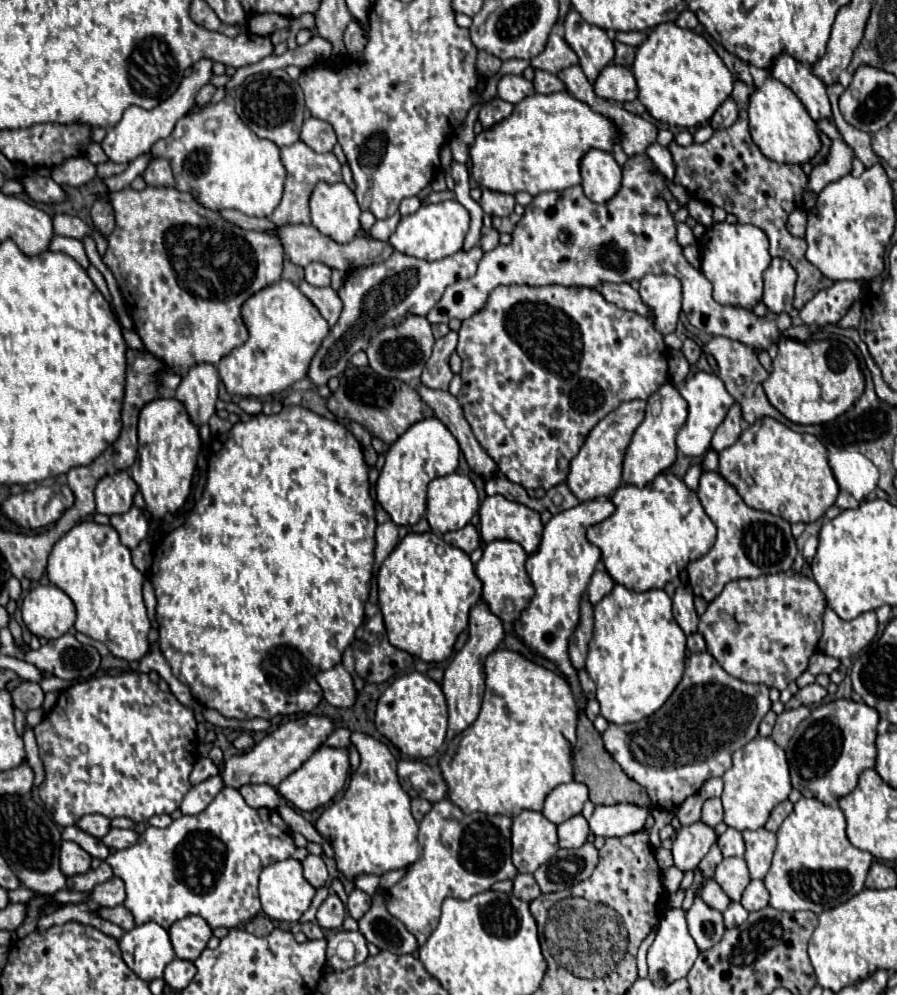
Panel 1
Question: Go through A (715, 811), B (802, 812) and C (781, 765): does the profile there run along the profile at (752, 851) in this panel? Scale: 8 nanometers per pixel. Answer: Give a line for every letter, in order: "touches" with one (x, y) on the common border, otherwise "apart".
A: apart
B: touches (772, 856)
C: touches (753, 829)

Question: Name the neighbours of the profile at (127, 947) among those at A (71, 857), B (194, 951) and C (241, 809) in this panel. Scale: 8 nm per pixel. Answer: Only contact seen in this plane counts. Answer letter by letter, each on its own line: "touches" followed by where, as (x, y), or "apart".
A: apart
B: touches (171, 943)
C: touches (155, 923)

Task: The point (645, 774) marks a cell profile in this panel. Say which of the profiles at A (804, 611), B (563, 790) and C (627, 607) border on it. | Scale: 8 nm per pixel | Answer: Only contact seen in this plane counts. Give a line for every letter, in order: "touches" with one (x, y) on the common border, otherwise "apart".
A: touches (733, 675)
B: apart
C: touches (663, 702)

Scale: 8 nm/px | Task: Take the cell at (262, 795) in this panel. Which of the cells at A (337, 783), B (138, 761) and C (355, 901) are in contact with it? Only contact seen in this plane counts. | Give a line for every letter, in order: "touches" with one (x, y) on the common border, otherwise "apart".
A: touches (278, 792)
B: apart
C: apart

